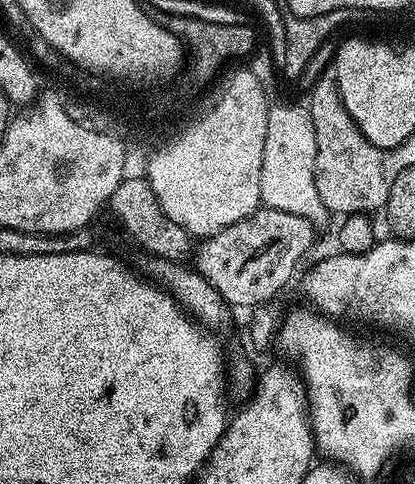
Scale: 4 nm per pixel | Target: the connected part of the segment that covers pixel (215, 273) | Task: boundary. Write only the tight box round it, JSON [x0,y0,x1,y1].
[193,206,316,308]

